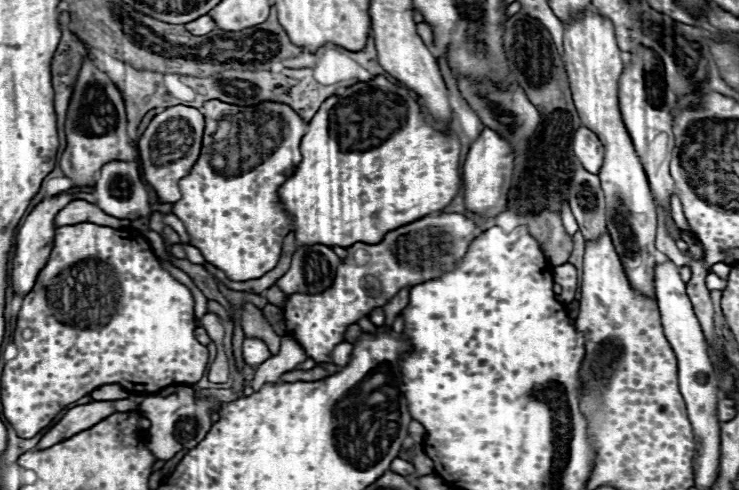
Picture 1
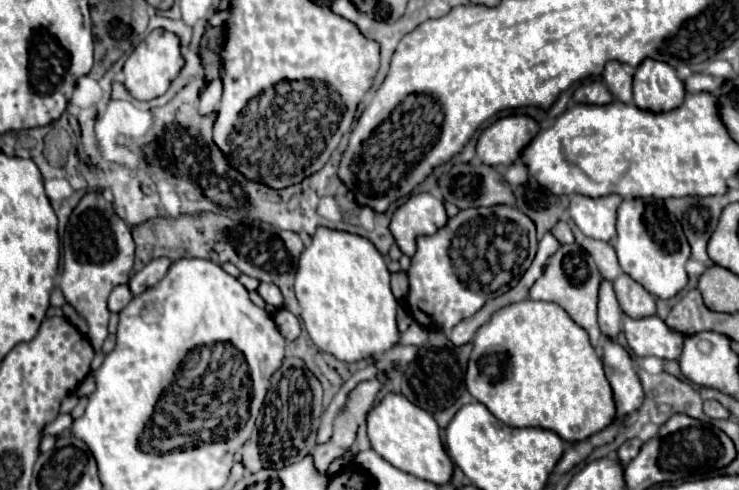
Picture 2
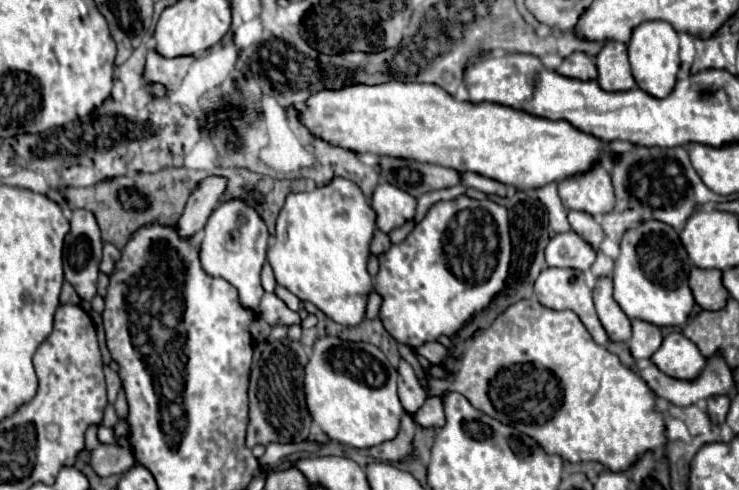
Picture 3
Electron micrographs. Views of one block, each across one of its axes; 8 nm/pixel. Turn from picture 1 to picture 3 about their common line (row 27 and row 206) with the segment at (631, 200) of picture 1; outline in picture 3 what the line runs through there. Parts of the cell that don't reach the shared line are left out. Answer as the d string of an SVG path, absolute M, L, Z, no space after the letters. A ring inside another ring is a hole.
M596 164L592 172L584 172L584 176L572 176L572 180L560 180L558 192L562 204L568 210L582 210L596 216L606 214L614 208L614 190L610 174L600 164Z

